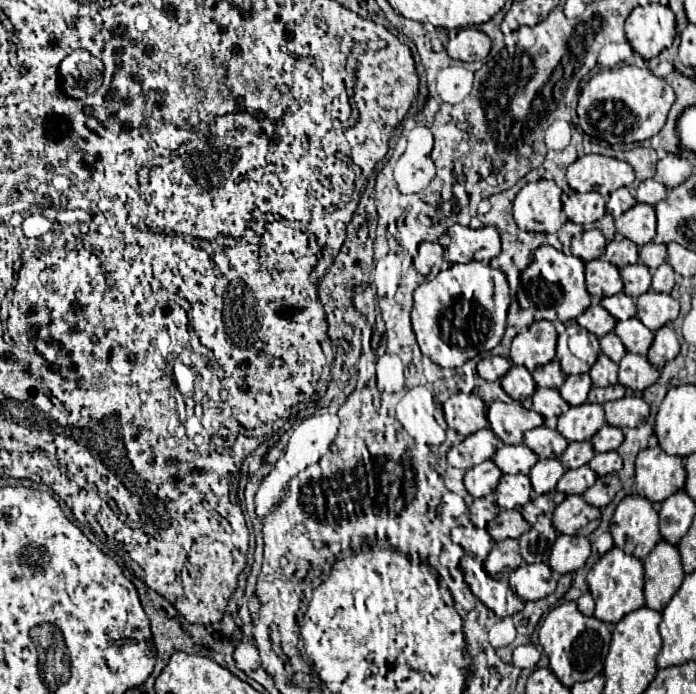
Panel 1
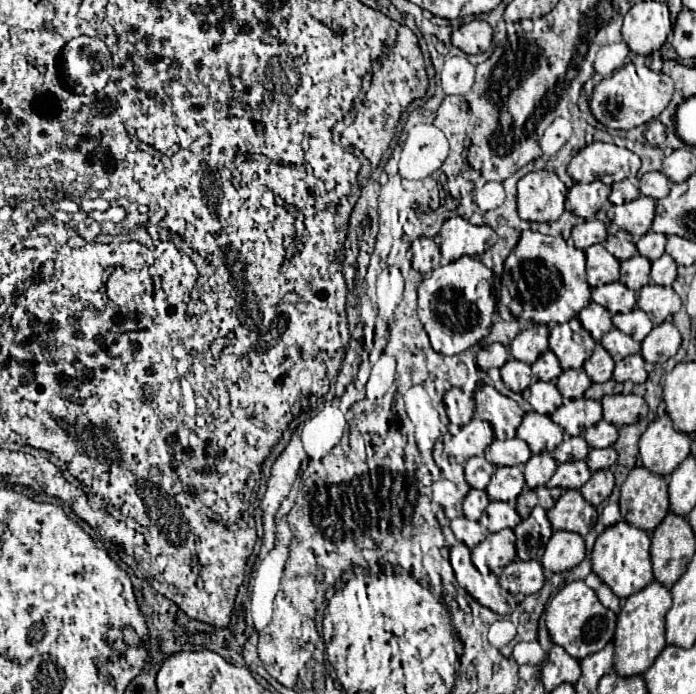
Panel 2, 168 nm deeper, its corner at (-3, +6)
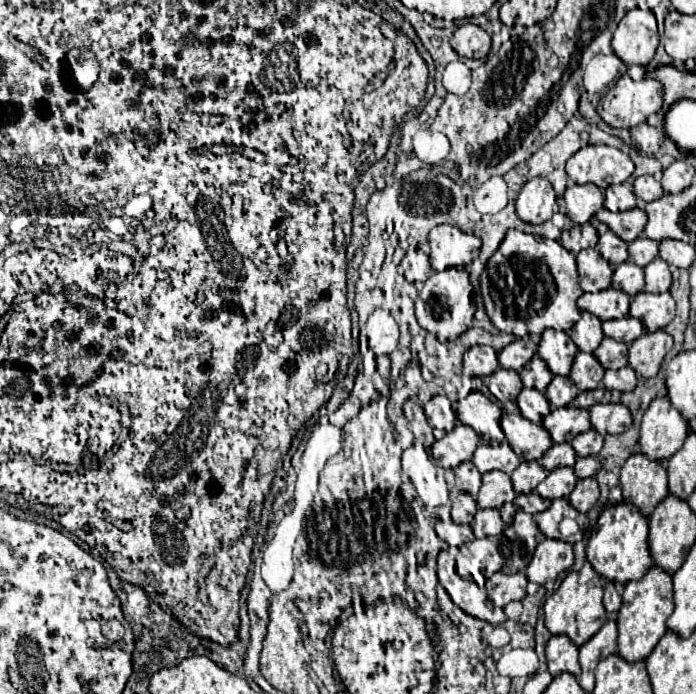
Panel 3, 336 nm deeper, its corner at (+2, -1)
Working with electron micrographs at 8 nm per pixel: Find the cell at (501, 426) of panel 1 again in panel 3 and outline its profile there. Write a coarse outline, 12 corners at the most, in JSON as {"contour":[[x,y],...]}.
{"contour":[[483,393],[457,403],[457,419],[479,439],[499,445],[505,439],[501,409]]}

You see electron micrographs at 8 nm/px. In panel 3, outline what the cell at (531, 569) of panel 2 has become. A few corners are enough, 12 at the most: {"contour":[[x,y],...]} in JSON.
{"contour":[[495,573],[487,597],[505,607],[527,595],[525,573]]}

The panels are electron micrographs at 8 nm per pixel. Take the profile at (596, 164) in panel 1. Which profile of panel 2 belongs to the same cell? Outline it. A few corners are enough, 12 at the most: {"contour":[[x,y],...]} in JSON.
{"contour":[[594,142],[570,162],[568,176],[594,182],[636,178],[640,158],[628,148]]}

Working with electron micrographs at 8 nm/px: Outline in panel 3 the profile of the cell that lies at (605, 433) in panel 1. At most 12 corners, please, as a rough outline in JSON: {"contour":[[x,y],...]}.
{"contour":[[589,429],[571,441],[579,457],[597,455],[603,437]]}

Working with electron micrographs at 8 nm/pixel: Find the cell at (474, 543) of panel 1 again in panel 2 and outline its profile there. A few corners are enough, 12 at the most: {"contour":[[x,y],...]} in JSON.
{"contour":[[466,518],[452,520],[450,528],[464,544],[474,548],[490,534]]}

